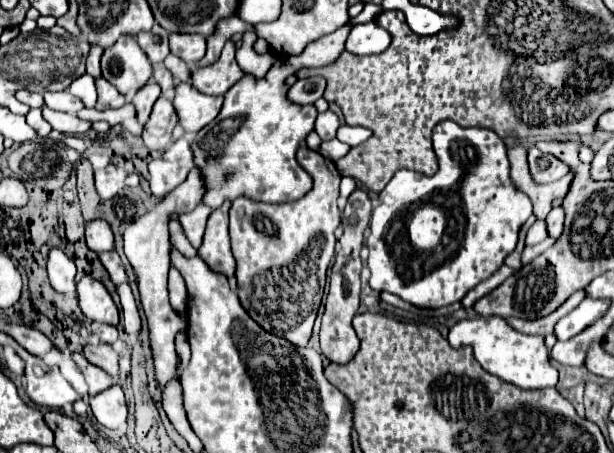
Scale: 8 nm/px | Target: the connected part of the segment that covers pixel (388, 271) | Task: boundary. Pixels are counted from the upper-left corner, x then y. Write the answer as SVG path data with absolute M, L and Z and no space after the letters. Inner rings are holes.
M448 120L448 122L440 122L434 128L432 140L434 140L436 156L440 156L440 168L438 168L438 172L434 176L426 176L426 174L412 172L412 170L400 170L400 172L396 172L396 176L388 182L388 186L378 194L378 206L372 212L370 234L366 238L366 248L370 250L368 260L366 260L366 266L372 272L372 276L370 276L370 288L376 290L376 292L396 294L404 302L414 304L418 308L442 308L442 306L460 302L476 284L480 284L482 280L486 280L494 274L502 266L502 260L514 250L514 246L518 242L518 230L528 220L528 216L532 214L532 202L528 200L526 194L518 192L514 188L512 180L510 180L510 162L508 162L506 146L504 146L504 142L496 134L492 134L492 130L486 130L486 128L462 128L456 122ZM398 216L402 216L402 218L400 218L400 230L396 232L394 230L394 222L398 220Z

